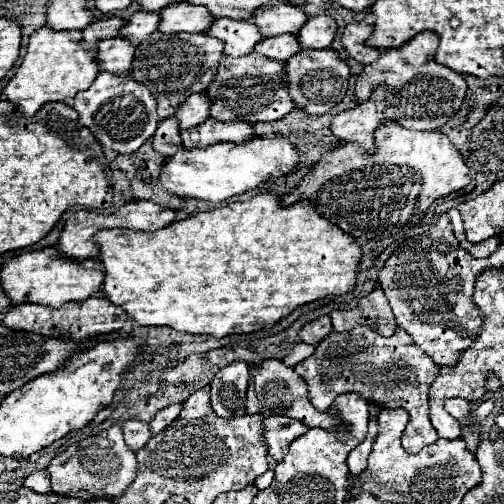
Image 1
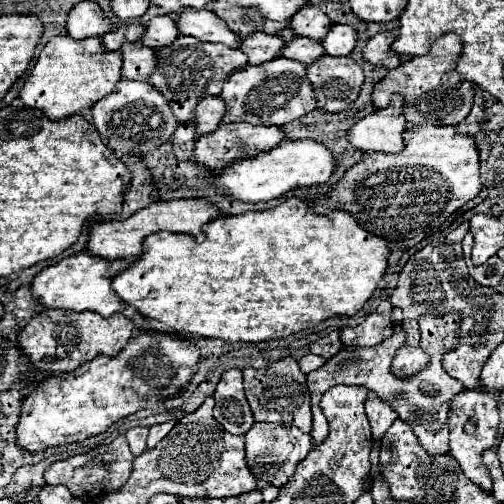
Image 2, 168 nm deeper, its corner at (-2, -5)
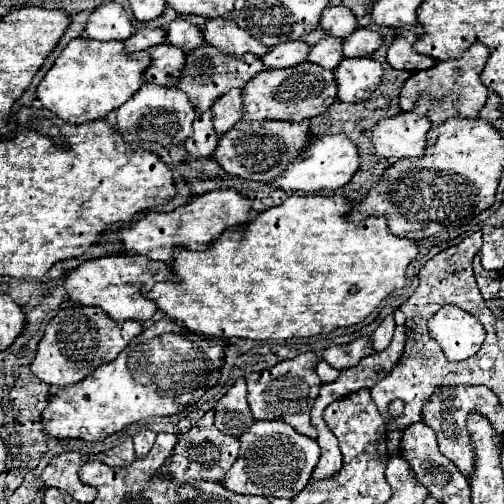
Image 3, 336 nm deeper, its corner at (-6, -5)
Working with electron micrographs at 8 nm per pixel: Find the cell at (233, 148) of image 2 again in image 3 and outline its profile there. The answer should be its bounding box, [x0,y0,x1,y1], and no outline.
[213,120,309,182]

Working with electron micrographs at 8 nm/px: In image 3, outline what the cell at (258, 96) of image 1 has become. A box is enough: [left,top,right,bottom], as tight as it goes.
[243,62,335,122]

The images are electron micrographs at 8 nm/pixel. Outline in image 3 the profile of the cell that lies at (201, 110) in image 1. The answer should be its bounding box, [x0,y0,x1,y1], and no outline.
[211,90,243,134]

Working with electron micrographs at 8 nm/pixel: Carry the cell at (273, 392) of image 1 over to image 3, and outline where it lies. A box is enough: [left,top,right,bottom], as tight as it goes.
[245,352,321,438]

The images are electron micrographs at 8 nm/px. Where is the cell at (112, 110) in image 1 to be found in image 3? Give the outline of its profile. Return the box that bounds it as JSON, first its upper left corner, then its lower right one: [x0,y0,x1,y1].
[115,84,195,146]

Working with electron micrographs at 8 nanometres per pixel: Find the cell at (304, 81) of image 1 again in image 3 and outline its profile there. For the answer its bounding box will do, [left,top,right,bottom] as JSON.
[333,58,383,102]

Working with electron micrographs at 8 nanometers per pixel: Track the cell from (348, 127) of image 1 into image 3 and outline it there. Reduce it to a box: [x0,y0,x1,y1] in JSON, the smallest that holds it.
[371,98,431,158]

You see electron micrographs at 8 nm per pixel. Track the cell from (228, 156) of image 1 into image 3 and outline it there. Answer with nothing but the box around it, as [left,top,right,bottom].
[271,134,361,194]

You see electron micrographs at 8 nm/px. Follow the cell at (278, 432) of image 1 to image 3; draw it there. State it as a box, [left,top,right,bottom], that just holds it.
[223,422,319,498]

